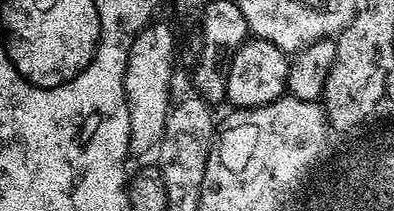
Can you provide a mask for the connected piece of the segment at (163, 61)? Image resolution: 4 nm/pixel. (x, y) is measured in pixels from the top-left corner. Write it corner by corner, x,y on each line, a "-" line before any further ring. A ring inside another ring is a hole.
161,19
153,20
132,41
130,55
126,63
124,90
130,111
129,150
133,154
150,154
164,137
167,117
170,110
168,96
172,93
172,60
178,57
178,37

